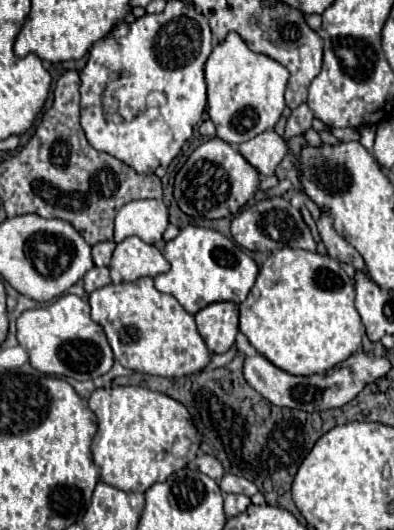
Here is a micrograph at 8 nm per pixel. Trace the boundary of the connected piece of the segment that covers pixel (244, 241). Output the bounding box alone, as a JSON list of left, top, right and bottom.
[232,198,316,252]

